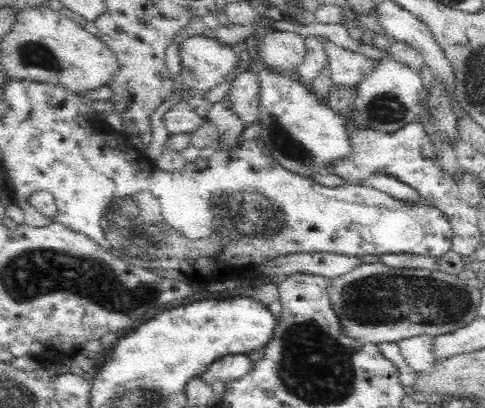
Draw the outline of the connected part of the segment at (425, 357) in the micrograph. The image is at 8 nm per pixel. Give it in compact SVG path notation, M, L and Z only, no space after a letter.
M419 334L397 342L405 361L418 374L432 372L432 366L436 364L436 359L432 357L433 340L432 335Z

